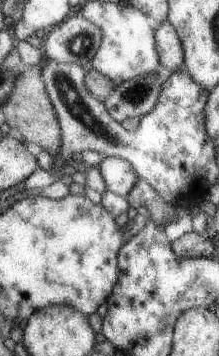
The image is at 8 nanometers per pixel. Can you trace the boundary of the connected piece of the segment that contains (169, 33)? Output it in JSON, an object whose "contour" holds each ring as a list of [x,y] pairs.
{"contour":[[[169,21],[156,26],[157,51],[161,67],[166,73],[183,69],[185,65],[185,51],[177,30]]]}

